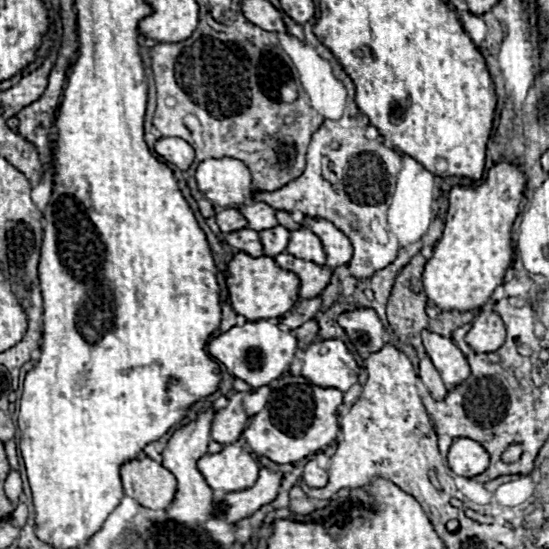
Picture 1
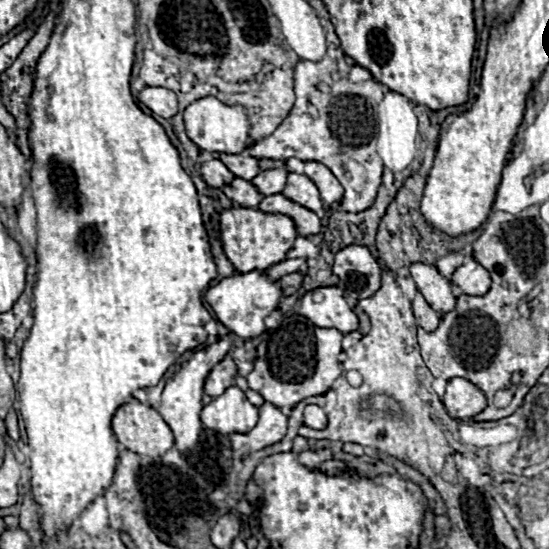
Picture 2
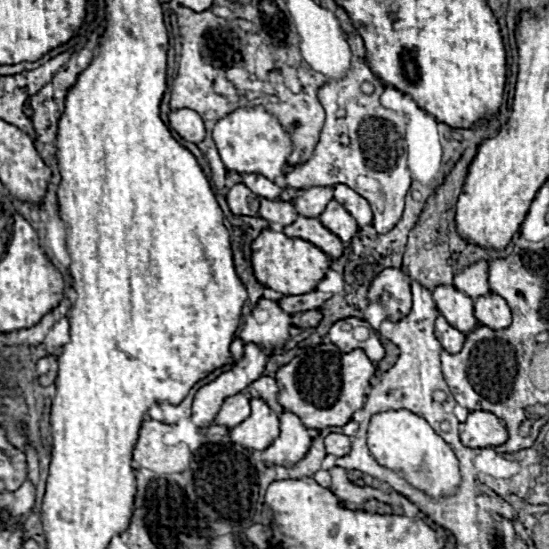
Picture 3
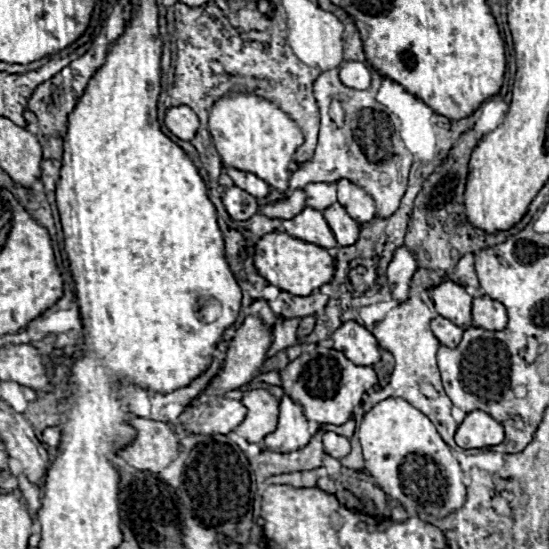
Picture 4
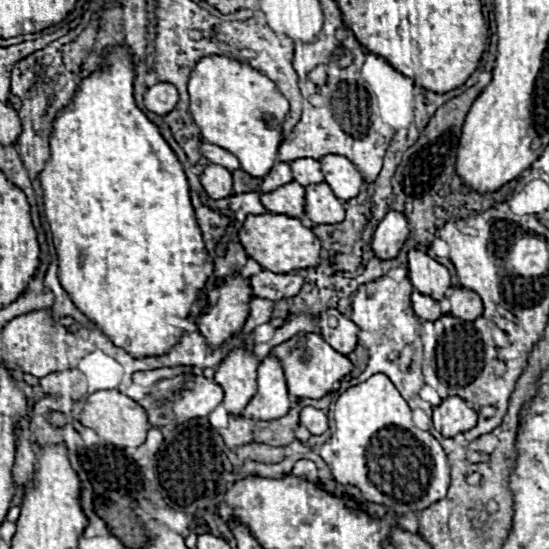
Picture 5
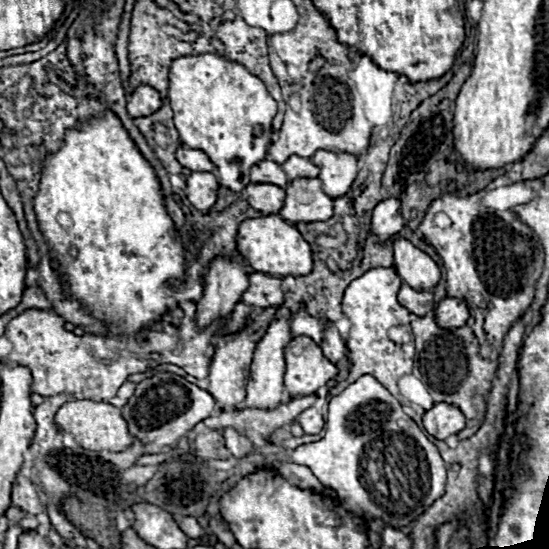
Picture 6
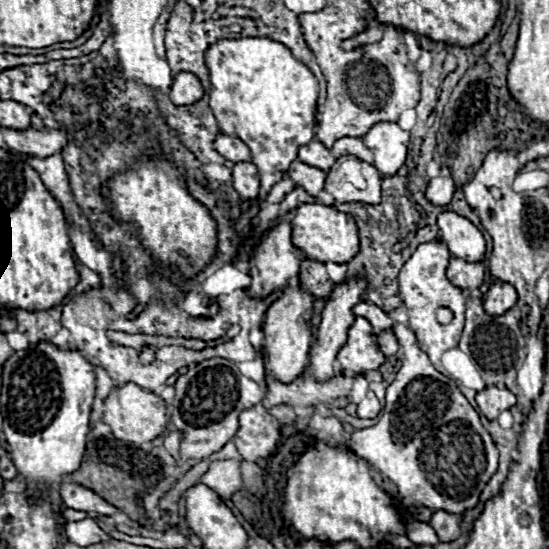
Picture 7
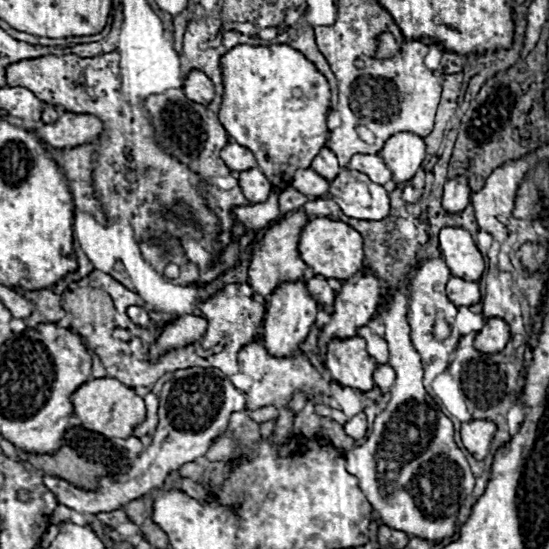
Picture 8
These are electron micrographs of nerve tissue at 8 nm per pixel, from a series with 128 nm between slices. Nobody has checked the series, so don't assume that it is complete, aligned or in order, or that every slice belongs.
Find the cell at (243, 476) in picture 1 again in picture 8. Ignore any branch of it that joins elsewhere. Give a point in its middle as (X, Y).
(291, 311)

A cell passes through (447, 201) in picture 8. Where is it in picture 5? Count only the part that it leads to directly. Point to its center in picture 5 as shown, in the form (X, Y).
(392, 234)

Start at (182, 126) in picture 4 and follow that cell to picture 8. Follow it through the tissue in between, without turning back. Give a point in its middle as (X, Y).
(198, 88)

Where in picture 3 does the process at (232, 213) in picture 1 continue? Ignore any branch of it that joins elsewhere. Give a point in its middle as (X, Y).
(242, 202)

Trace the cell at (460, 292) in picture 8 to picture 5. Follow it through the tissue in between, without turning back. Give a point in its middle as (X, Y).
(424, 307)

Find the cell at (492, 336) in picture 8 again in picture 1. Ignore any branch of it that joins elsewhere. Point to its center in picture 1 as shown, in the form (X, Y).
(489, 333)

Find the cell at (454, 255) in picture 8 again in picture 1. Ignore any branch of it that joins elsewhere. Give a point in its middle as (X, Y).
(450, 361)

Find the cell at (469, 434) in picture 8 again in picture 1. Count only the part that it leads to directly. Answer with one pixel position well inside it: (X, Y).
(468, 459)

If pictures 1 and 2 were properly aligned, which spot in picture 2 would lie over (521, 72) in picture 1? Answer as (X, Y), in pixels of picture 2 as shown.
(504, 9)

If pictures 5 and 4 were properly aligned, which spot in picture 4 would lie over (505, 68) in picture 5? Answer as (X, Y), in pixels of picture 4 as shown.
(521, 84)

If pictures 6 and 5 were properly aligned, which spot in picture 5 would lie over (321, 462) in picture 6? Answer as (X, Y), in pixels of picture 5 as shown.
(324, 460)

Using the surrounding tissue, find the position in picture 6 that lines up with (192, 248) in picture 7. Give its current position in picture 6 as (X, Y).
(142, 258)

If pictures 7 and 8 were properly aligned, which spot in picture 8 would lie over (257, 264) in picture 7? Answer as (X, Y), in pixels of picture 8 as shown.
(258, 272)

